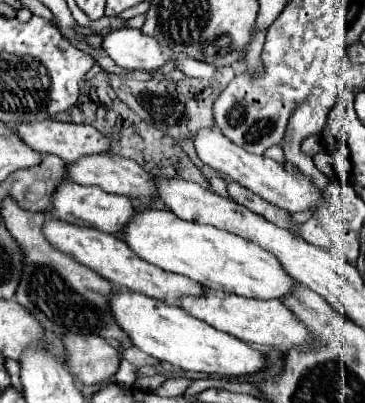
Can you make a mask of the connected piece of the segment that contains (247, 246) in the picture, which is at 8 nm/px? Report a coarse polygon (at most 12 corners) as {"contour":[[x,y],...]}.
{"contour":[[135,212],[133,254],[203,286],[281,298],[293,278],[237,234]]}

